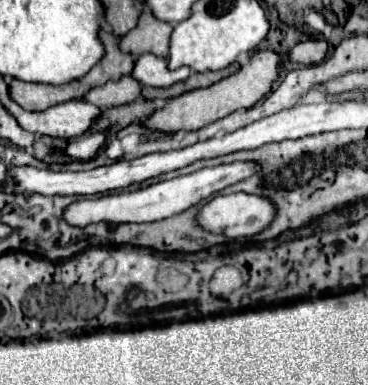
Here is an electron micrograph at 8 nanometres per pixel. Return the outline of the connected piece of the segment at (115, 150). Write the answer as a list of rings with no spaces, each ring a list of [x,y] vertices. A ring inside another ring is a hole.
[[[109,132],[109,136],[107,136],[107,142],[105,142],[105,154],[107,154],[109,158],[115,158],[115,160],[119,160],[119,158],[123,156],[121,144],[119,144],[119,140],[117,140],[117,136],[115,136],[113,132]]]

